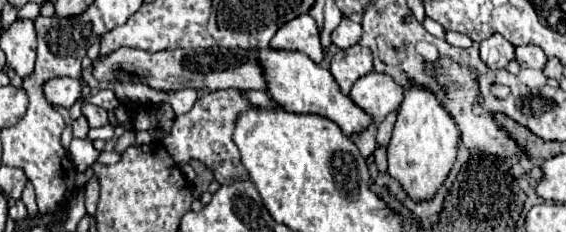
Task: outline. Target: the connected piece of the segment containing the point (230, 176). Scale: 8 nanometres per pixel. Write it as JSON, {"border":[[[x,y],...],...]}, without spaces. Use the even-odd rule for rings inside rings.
{"border":[[[237,89],[211,91],[209,95],[197,99],[197,103],[189,113],[175,117],[173,129],[163,139],[163,145],[179,165],[187,163],[189,159],[199,159],[201,163],[205,163],[215,173],[215,179],[219,183],[231,183],[237,177],[247,177],[247,171],[239,159],[239,149],[231,139],[235,119],[247,107],[249,107],[249,101],[243,99]]]}

